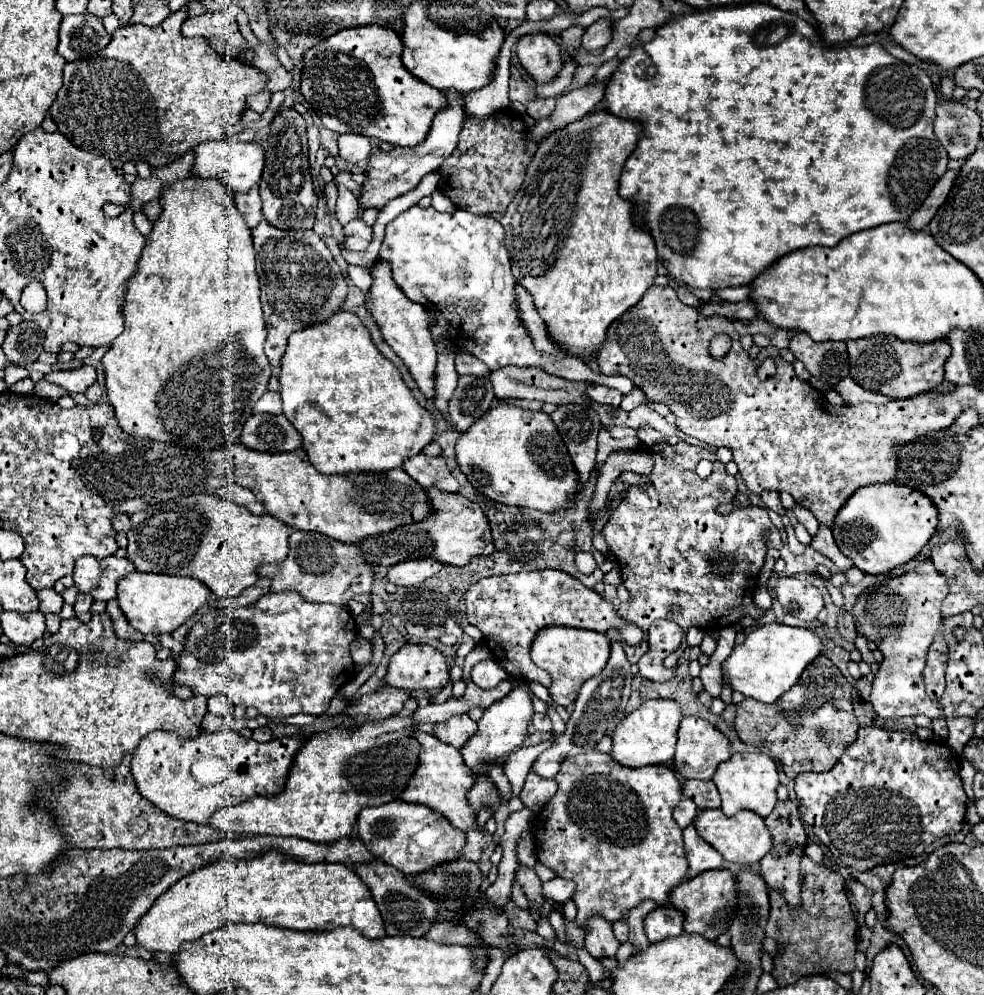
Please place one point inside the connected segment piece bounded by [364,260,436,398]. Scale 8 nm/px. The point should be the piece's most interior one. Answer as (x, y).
(405, 325)

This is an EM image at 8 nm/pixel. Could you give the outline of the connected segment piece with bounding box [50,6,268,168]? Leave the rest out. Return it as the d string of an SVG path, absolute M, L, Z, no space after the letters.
M182 6L180 12L168 16L168 18L166 18L160 26L156 26L156 28L148 28L148 26L144 26L144 24L130 24L130 26L126 26L126 28L122 26L122 28L118 28L118 30L112 34L112 42L110 42L104 50L96 52L96 58L94 58L94 54L90 54L88 58L80 58L80 60L74 60L74 62L66 62L66 66L64 66L64 86L60 88L58 98L56 98L56 102L52 104L52 108L50 108L50 116L54 118L58 130L60 130L74 146L78 146L78 148L82 148L82 150L88 150L88 152L92 152L92 154L100 154L100 156L106 156L106 158L110 158L110 160L120 160L120 162L134 162L134 164L136 164L136 162L148 162L148 164L154 166L154 168L172 164L176 158L184 156L188 150L192 150L192 148L198 146L200 142L206 142L206 140L224 140L224 138L228 138L228 136L226 136L228 128L230 128L230 126L236 126L236 124L242 120L244 110L248 108L246 98L248 98L250 94L258 94L258 92L264 90L264 78L266 78L268 74L260 72L258 68L250 66L250 64L246 64L246 62L228 62L228 60L224 60L224 58L212 48L212 44L210 44L206 38L186 38L186 36L182 34L182 30L180 30L180 28L182 28L182 22L184 22L186 18L188 18L188 8Z

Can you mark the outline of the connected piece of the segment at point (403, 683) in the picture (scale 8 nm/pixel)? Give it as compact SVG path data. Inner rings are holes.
M404 644L390 658L384 680L405 690L442 689L448 684L448 666L440 650L426 644Z

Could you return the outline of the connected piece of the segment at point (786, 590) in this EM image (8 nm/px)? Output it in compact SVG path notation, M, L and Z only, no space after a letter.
M778 576L774 594L784 610L802 622L814 622L818 612L824 608L822 592L814 584L796 576Z

